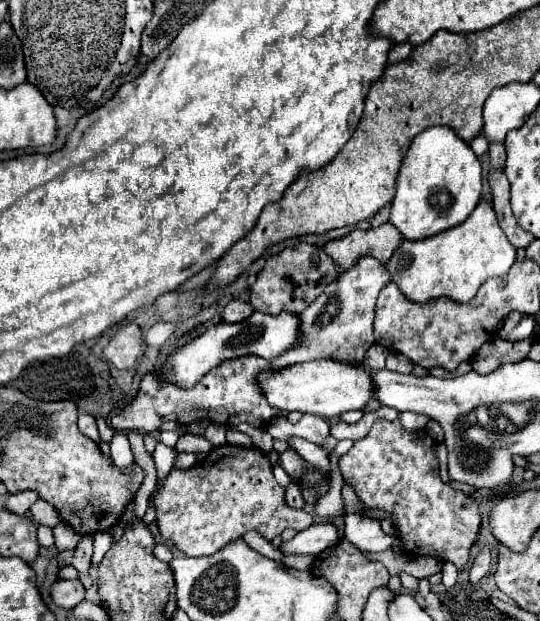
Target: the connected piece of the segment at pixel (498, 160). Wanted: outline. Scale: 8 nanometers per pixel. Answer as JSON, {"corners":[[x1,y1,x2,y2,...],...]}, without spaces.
{"corners":[[503,143,489,145,489,155,491,155,491,167,505,167,505,145]]}

